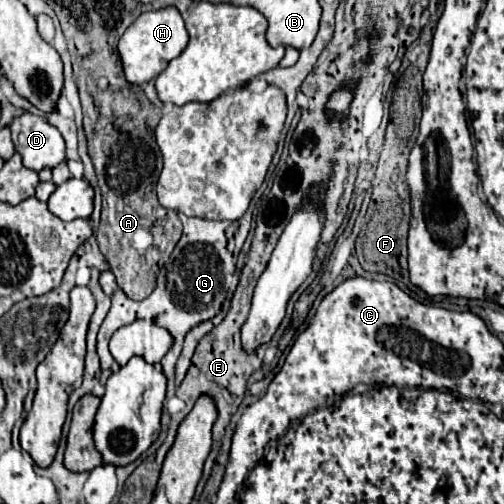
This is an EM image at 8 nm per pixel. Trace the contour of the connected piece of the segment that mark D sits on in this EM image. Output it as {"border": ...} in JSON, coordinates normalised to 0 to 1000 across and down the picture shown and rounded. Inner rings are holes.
{"border":[[[46,224],[22,244],[22,276],[30,300],[46,312],[46,327],[62,339],[109,335],[133,319],[129,280],[89,232]]]}

